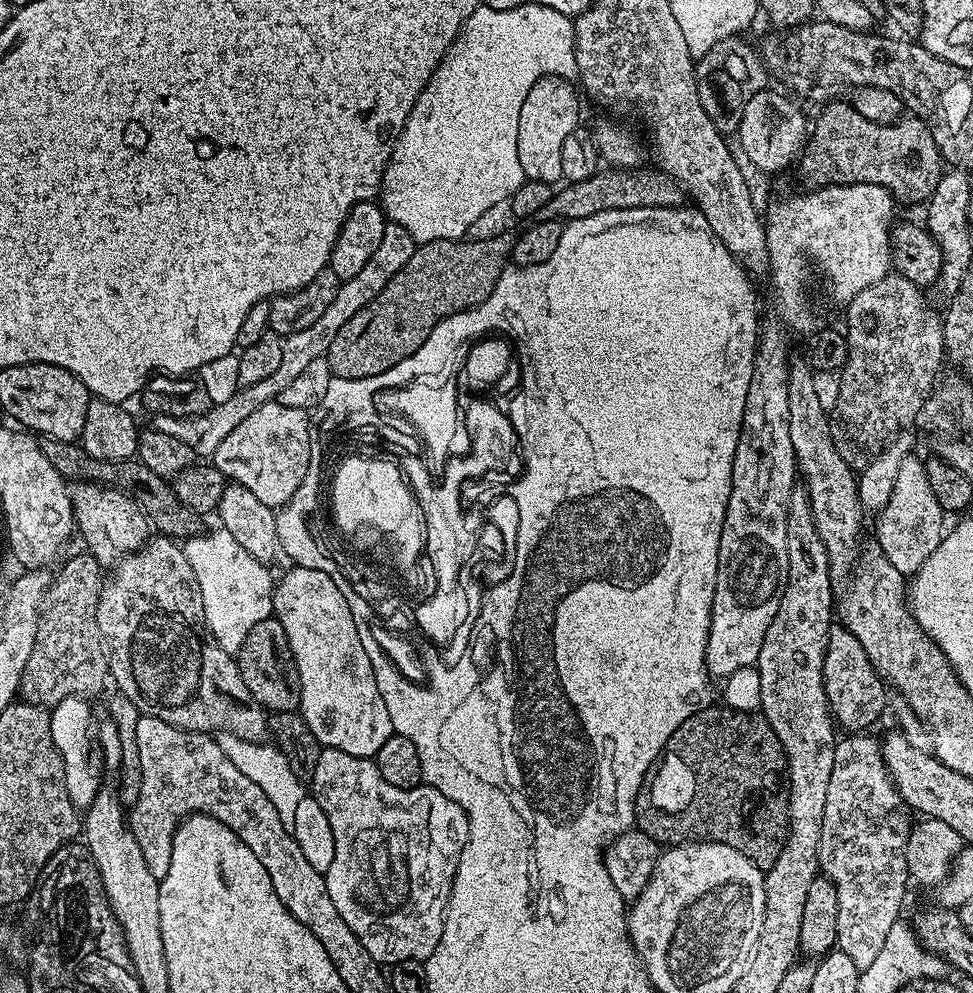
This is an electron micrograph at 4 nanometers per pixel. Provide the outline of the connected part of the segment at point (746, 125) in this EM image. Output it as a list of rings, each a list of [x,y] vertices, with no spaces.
[[[773,90],[754,94],[742,110],[738,137],[740,148],[744,151],[743,159],[753,164],[760,172],[780,172],[792,159],[801,155],[806,143],[806,120],[804,116],[787,100],[787,95],[779,96]]]

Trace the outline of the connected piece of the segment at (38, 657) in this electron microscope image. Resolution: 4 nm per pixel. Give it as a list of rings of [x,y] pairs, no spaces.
[[[81,554],[72,556],[55,573],[52,584],[44,595],[44,602],[40,605],[40,621],[38,634],[34,642],[34,650],[30,654],[30,662],[26,662],[26,670],[22,674],[19,695],[23,703],[40,704],[51,709],[53,704],[62,702],[68,696],[82,696],[93,698],[107,685],[110,680],[108,670],[108,654],[104,646],[104,639],[98,630],[98,598],[102,583],[102,565],[92,556]]]

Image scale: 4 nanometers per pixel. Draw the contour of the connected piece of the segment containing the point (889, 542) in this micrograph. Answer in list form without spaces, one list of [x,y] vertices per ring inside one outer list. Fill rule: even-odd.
[[[910,454],[900,463],[898,478],[894,482],[894,494],[890,494],[890,502],[878,513],[877,520],[880,521],[876,524],[875,543],[880,545],[885,558],[890,562],[890,566],[894,566],[894,570],[914,574],[920,569],[922,562],[926,562],[926,558],[930,558],[930,554],[938,550],[940,541],[946,535],[946,523],[944,524],[946,513],[942,510],[942,506],[938,506],[938,498],[934,498],[934,490],[930,490],[923,459],[915,460],[915,455]]]

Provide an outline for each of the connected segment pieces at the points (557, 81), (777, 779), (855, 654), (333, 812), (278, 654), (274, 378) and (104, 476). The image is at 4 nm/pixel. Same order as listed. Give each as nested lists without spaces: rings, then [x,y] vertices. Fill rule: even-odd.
[[[559,75],[544,76],[531,87],[526,100],[516,104],[516,126],[518,128],[518,162],[525,179],[555,185],[562,179],[562,145],[573,130],[579,127],[578,112],[580,104],[572,85],[560,79]]]
[[[705,706],[701,708],[700,711],[696,712],[693,716],[686,718],[686,722],[682,722],[682,726],[678,726],[678,730],[674,730],[674,734],[670,734],[670,738],[666,742],[664,751],[660,754],[659,761],[655,765],[654,771],[642,782],[642,786],[636,795],[635,827],[639,829],[639,831],[645,832],[650,838],[654,838],[656,843],[661,846],[709,840],[715,844],[734,846],[734,850],[746,854],[746,858],[750,858],[750,862],[763,865],[765,863],[764,856],[769,855],[768,857],[771,857],[774,852],[771,838],[764,836],[764,819],[768,816],[768,812],[764,808],[770,807],[771,804],[780,804],[780,806],[787,805],[788,760],[784,757],[784,751],[778,742],[778,738],[774,734],[774,730],[768,725],[768,721],[764,719],[763,715],[757,714],[755,711],[739,712],[738,709],[727,706],[720,706],[720,708],[712,707],[713,706]]]
[[[832,627],[824,655],[824,690],[835,723],[841,729],[844,727],[843,731],[848,734],[860,734],[871,729],[868,727],[884,712],[884,688],[880,673],[870,662],[866,650],[862,650],[862,642],[858,642],[847,628]]]
[[[321,747],[318,766],[314,766],[314,778],[310,781],[310,792],[315,796],[318,806],[322,806],[326,818],[330,818],[330,830],[334,830],[334,862],[330,862],[330,870],[324,873],[324,881],[338,914],[342,914],[342,922],[346,922],[346,926],[350,926],[350,930],[358,934],[358,942],[366,946],[366,954],[370,954],[370,958],[381,966],[391,966],[407,960],[428,960],[430,954],[434,954],[434,946],[438,946],[438,938],[442,938],[444,915],[450,898],[452,879],[456,873],[456,860],[462,849],[468,845],[466,814],[457,804],[450,802],[446,794],[434,790],[429,784],[421,783],[418,788],[395,788],[382,778],[375,759],[346,754],[346,750],[334,748]]]
[[[274,616],[262,619],[250,630],[246,642],[236,650],[236,664],[246,688],[260,705],[270,712],[295,711],[300,704],[300,679],[290,654],[282,624]]]
[[[389,222],[382,234],[382,243],[378,250],[374,250],[374,258],[370,258],[370,262],[366,262],[366,266],[362,266],[361,272],[354,274],[354,278],[341,283],[338,295],[334,297],[334,302],[330,302],[330,307],[324,311],[322,318],[318,318],[314,326],[298,330],[298,334],[283,337],[282,362],[278,365],[278,370],[274,370],[274,374],[262,378],[262,382],[254,382],[254,386],[241,388],[234,394],[234,398],[215,405],[206,414],[195,418],[169,419],[166,431],[189,444],[197,457],[211,457],[222,438],[226,438],[226,434],[230,434],[234,426],[239,426],[245,418],[250,418],[250,414],[254,414],[258,406],[273,403],[282,394],[282,390],[286,390],[286,386],[290,386],[290,382],[294,382],[294,378],[298,378],[298,374],[302,374],[302,370],[310,366],[310,362],[321,359],[327,353],[330,342],[334,342],[334,334],[338,334],[338,330],[342,330],[342,326],[346,326],[346,322],[350,322],[350,318],[354,318],[358,310],[369,304],[380,293],[382,286],[386,286],[386,282],[390,282],[390,278],[394,278],[394,274],[398,274],[398,270],[402,270],[406,262],[410,262],[417,247],[416,240],[410,238],[410,234],[402,230],[402,226]]]
[[[40,440],[42,454],[52,465],[58,474],[63,476],[68,482],[91,482],[93,484],[107,484],[120,491],[128,493],[138,502],[138,506],[147,516],[149,525],[159,535],[175,538],[183,542],[189,540],[191,536],[201,535],[205,531],[206,525],[203,524],[201,513],[190,510],[178,502],[174,494],[171,483],[163,480],[154,470],[150,470],[139,459],[130,460],[92,460],[90,454],[86,454],[83,446],[76,442],[67,440]]]

